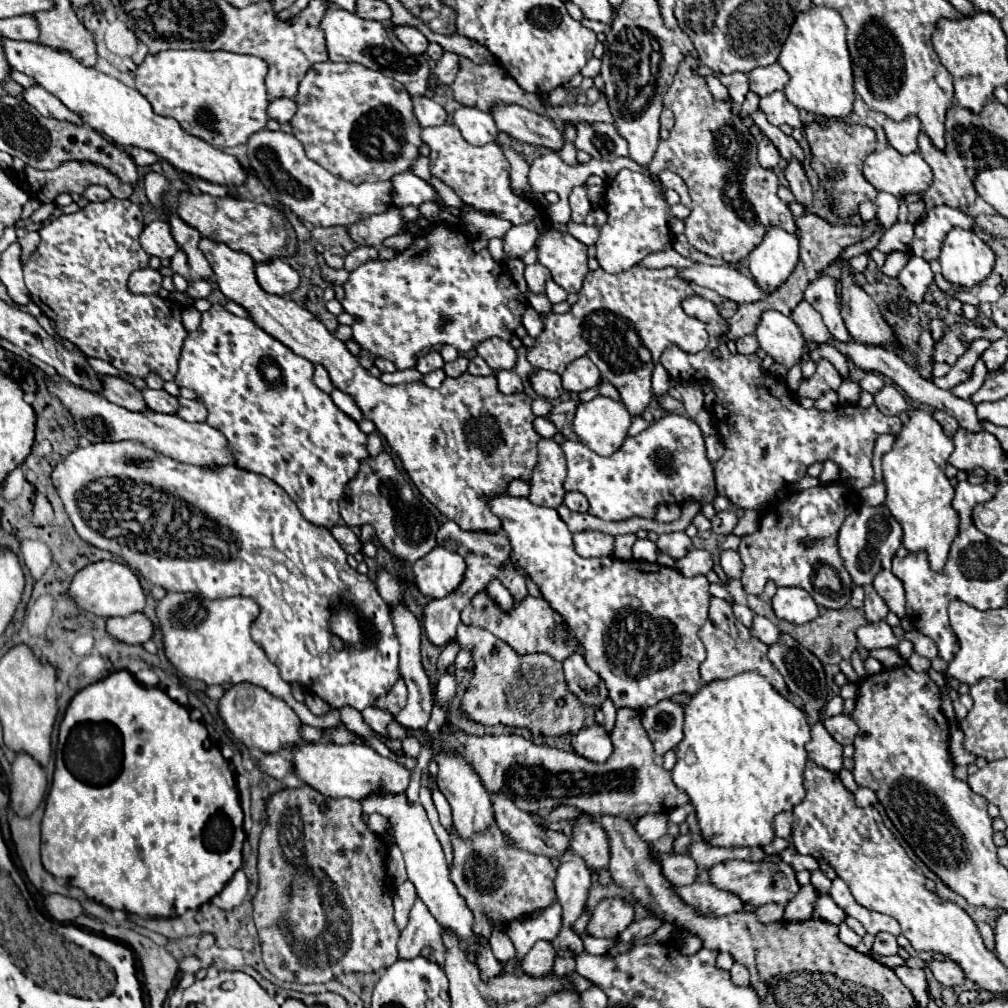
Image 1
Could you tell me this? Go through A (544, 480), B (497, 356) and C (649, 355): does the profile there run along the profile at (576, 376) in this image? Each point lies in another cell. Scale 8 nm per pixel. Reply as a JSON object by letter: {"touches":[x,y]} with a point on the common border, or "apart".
{"A":"apart","B":"apart","C":{"touches":[590,361]}}

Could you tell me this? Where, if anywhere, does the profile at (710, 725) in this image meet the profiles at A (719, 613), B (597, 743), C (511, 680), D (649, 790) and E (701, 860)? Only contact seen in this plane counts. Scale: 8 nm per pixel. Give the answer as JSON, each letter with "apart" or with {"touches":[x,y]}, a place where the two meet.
{"A":{"touches":[755,672]},"B":"apart","C":"apart","D":{"touches":[679,787]},"E":{"touches":[729,847]}}

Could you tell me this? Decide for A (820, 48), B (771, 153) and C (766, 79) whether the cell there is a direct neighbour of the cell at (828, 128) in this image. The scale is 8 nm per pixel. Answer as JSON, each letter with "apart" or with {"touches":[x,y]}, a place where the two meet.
{"A":{"touches":[831,118]},"B":"apart","C":"apart"}

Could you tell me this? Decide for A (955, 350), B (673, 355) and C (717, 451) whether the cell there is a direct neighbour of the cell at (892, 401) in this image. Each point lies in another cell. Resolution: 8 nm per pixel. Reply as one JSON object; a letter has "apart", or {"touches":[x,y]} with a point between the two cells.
{"A":"apart","B":{"touches":[884,413]},"C":"apart"}

